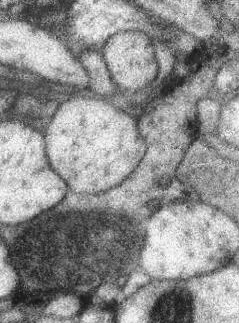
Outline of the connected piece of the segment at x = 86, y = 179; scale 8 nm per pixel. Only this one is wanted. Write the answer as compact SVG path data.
M97 95L61 102L43 131L49 165L77 193L99 193L115 187L137 167L146 150L136 120Z

